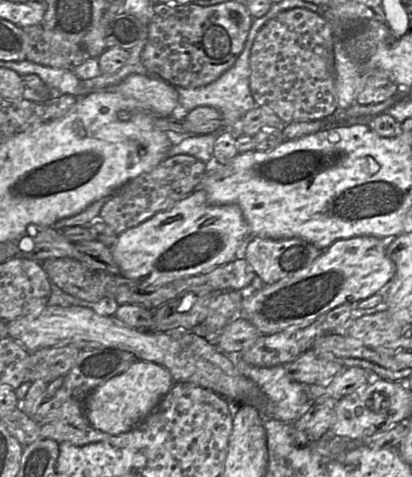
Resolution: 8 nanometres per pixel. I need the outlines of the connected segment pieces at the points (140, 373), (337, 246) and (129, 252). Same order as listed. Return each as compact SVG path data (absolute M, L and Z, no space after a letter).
M138 360L125 372L114 376L89 394L84 404L89 425L110 435L123 434L143 421L158 406L174 384L175 382L167 369L153 362Z
M373 236L340 239L322 251L309 267L244 297L241 317L250 321L262 335L308 326L339 305L359 302L376 294L391 281L395 272L395 263L387 254L387 240Z
M197 188L171 208L158 212L136 227L118 235L111 252L120 274L151 286L161 286L182 278L209 273L235 259L238 248L251 237L242 210L236 204L214 205L208 201L206 192Z

